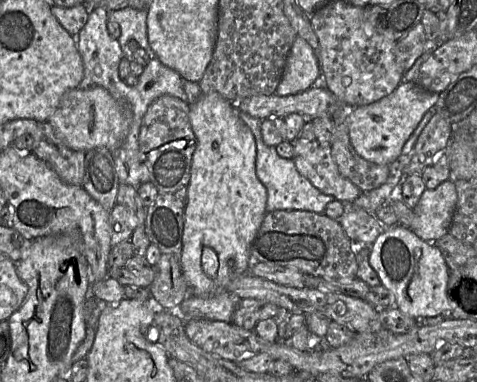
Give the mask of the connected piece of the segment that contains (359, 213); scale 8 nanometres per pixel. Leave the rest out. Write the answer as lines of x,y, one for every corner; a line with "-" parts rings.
354,202
343,204
344,213
338,222
351,241
372,245
380,234
393,227
383,225
375,215
367,214
363,209
357,209

